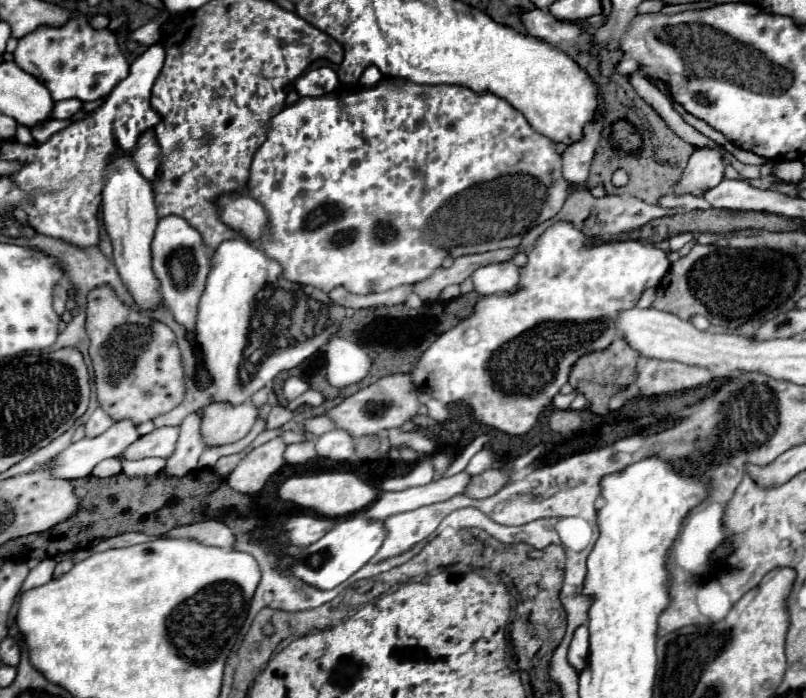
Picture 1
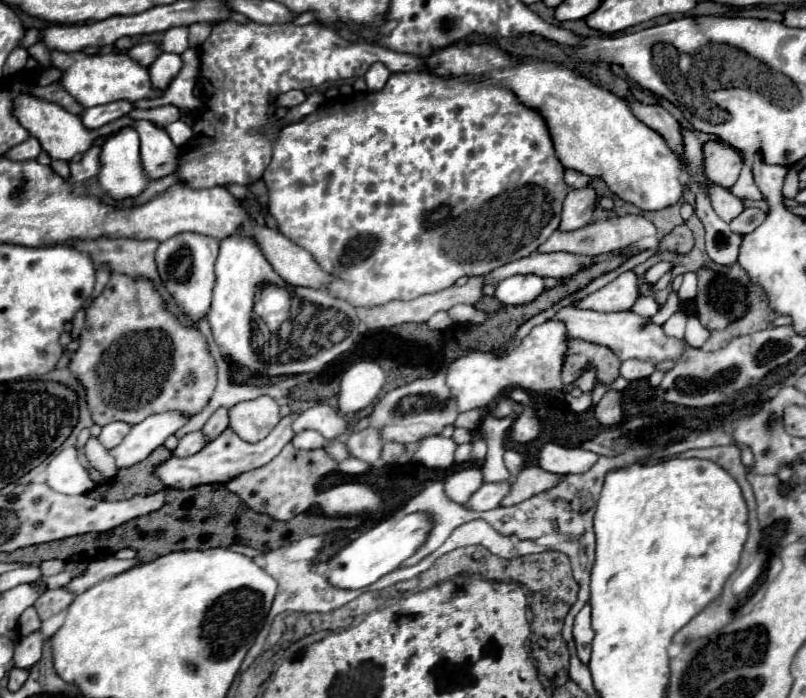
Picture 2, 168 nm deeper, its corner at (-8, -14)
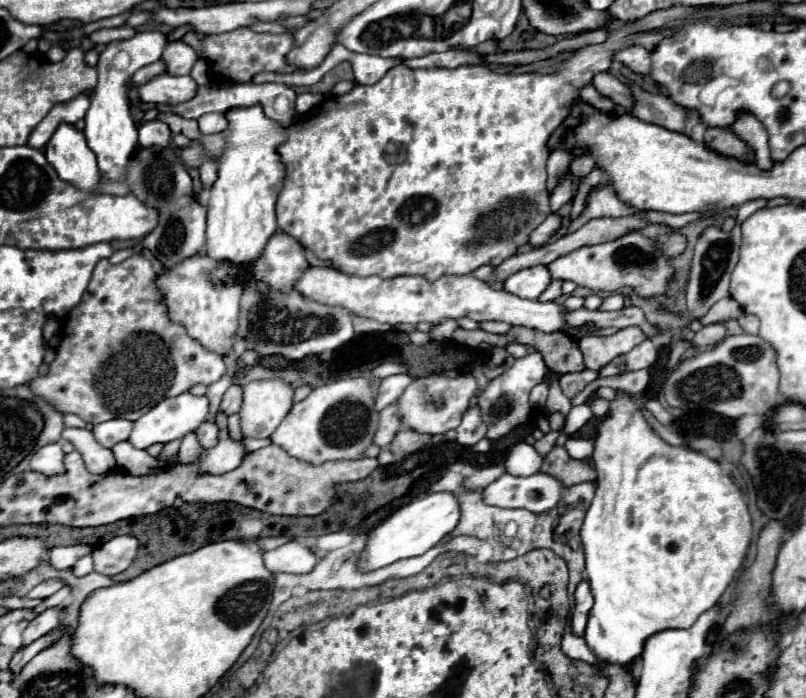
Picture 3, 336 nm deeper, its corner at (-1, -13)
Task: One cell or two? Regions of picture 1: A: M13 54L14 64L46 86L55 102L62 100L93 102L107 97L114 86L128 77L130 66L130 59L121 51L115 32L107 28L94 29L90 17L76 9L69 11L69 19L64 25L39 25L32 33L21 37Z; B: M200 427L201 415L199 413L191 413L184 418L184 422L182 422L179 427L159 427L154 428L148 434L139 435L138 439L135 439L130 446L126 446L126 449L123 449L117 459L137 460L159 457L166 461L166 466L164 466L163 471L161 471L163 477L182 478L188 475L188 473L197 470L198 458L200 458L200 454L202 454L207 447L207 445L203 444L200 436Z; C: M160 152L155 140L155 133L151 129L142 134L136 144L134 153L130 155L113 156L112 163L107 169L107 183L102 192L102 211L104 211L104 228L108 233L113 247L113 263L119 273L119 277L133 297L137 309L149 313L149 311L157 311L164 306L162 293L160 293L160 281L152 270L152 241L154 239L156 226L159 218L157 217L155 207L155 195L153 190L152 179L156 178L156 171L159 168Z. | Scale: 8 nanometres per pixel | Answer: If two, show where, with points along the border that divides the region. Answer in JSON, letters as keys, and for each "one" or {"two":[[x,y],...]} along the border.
{"A":"one","B":{"two":[[179,427],[173,451],[164,459]]},"C":{"two":[[131,155],[131,160],[137,170],[143,176],[151,179]]}}

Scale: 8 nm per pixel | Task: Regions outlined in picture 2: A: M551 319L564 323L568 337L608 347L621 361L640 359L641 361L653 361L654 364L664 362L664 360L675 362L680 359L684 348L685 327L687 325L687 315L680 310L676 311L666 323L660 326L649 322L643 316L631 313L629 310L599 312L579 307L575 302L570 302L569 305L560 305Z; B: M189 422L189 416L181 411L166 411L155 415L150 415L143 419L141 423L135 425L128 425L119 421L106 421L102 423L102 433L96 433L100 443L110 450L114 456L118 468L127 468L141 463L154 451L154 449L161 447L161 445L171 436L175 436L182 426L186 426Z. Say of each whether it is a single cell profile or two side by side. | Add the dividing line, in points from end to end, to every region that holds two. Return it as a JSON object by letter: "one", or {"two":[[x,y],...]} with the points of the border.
{"A":{"two":[[662,326],[661,329],[665,334],[677,338],[683,343]]},"B":{"two":[[131,425],[121,441],[110,450]]}}

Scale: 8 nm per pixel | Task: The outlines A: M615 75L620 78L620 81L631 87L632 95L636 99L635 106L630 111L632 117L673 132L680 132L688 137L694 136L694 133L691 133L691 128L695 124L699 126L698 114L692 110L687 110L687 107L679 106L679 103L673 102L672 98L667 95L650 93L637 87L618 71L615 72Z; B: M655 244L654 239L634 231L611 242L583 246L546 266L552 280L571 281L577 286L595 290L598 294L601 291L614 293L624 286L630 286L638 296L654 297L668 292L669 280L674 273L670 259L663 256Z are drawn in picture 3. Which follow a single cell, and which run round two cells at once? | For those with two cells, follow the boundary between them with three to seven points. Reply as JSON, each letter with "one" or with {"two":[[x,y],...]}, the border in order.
{"A":"one","B":"one"}

